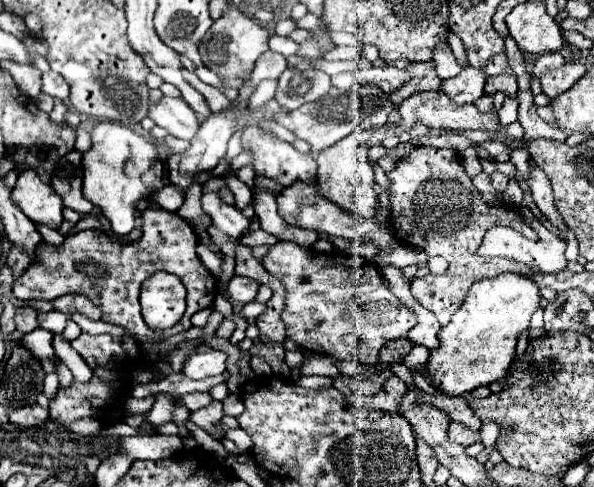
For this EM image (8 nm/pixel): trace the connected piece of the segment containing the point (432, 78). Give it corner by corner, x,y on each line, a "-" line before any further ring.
426,61
426,63
412,63
408,69
414,79
408,83
408,87
402,87
402,91
396,91
394,95
390,95
390,99
394,103
404,101
406,97
420,93
420,91
430,91
430,89
440,89
442,87
442,79
436,75
436,67
434,61

